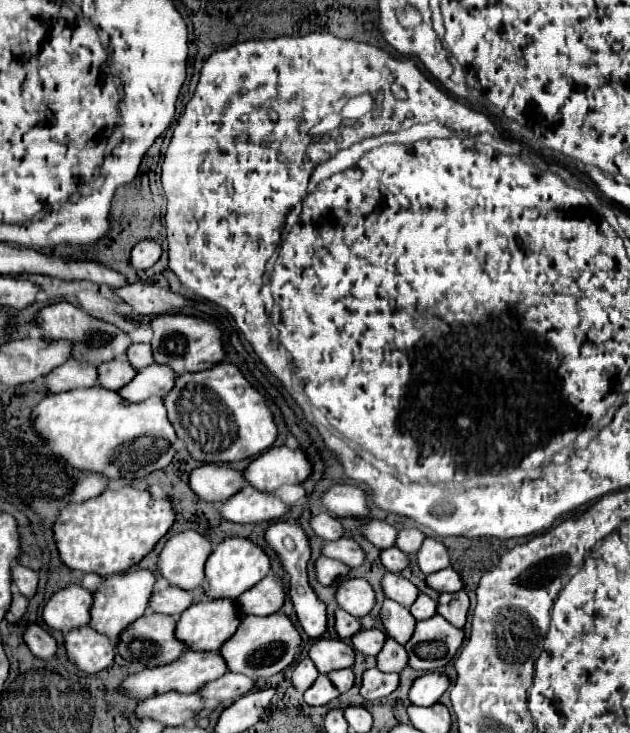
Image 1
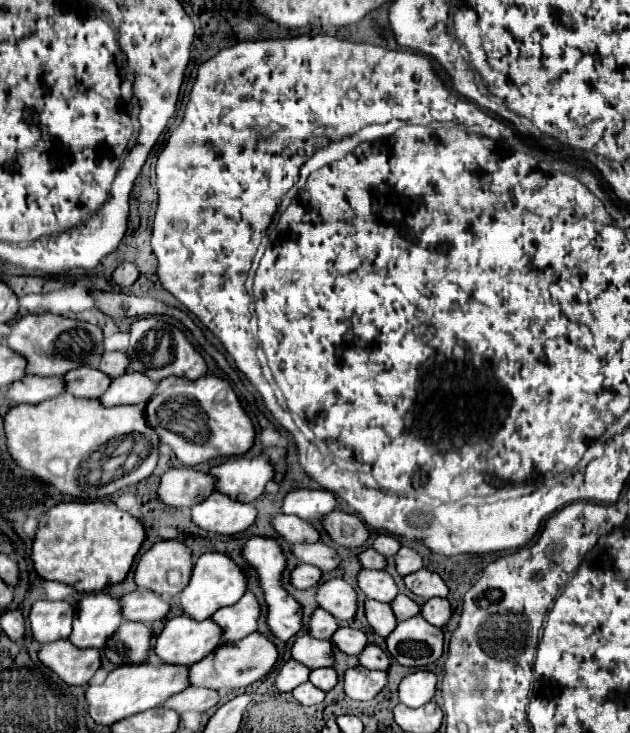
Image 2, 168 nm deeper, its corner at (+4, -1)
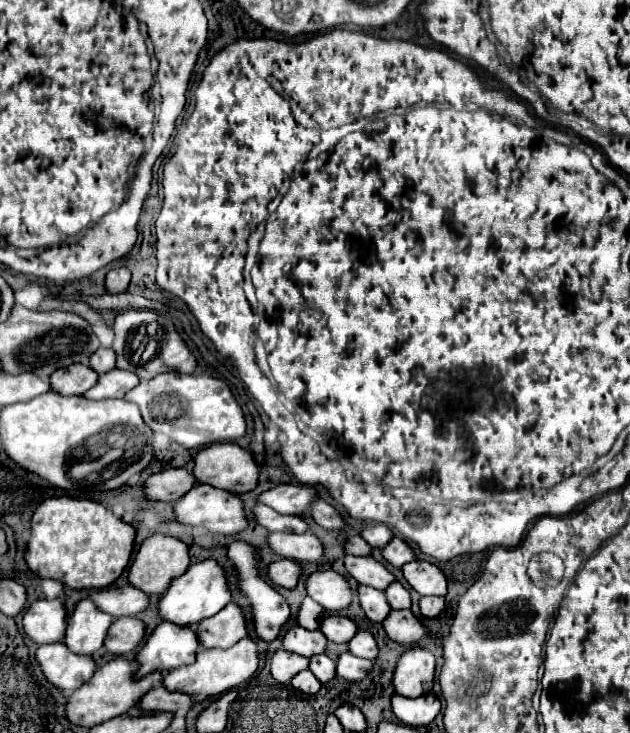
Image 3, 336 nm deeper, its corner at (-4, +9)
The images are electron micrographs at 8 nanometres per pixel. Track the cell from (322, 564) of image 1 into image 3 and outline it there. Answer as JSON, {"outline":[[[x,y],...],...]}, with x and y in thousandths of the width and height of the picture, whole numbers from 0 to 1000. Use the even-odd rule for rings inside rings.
{"outline":[[[441,763],[441,765],[435,765],[435,768],[425,771],[422,790],[432,798],[444,798],[451,804],[467,804],[476,782],[479,782],[476,768],[460,765],[460,763]]]}

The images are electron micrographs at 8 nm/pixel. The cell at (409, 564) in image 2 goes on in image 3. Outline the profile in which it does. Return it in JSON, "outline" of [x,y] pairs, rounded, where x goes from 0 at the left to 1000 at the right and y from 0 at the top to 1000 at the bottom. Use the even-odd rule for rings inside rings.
{"outline":[[[625,733],[610,749],[606,749],[606,760],[622,768],[625,774],[638,774],[648,765],[657,765],[657,754],[648,746],[648,741],[635,733]]]}

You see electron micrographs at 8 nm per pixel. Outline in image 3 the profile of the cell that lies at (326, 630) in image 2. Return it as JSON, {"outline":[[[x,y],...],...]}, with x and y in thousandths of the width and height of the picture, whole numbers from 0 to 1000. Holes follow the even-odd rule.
{"outline":[[[486,814],[486,817],[479,820],[479,825],[476,825],[476,831],[473,831],[470,850],[473,850],[476,855],[483,855],[483,858],[498,861],[498,858],[505,858],[505,853],[508,853],[511,834],[514,834],[514,831],[511,831],[502,820],[495,820],[492,814]]]}

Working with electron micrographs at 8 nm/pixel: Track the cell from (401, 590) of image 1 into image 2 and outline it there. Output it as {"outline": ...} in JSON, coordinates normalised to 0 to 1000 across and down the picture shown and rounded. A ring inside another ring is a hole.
{"outline":[[[575,776],[568,782],[568,801],[581,809],[584,817],[622,823],[622,817],[632,812],[632,801],[619,782],[613,779],[587,779]]]}

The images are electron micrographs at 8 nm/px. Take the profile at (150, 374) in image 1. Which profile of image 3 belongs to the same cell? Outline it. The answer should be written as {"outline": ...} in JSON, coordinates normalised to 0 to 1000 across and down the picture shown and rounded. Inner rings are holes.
{"outline":[[[178,503],[178,506],[159,512],[156,523],[146,531],[140,531],[140,536],[133,536],[133,542],[146,544],[146,547],[194,544],[219,523],[222,523],[222,517],[216,514],[216,509],[203,509],[203,506],[194,506],[194,503]]]}

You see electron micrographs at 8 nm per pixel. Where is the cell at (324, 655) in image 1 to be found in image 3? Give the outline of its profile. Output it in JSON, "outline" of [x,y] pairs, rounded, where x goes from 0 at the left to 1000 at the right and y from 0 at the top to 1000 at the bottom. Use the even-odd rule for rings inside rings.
{"outline":[[[457,855],[448,866],[448,885],[473,891],[479,896],[495,896],[517,888],[517,869],[508,861],[489,861],[483,855]]]}

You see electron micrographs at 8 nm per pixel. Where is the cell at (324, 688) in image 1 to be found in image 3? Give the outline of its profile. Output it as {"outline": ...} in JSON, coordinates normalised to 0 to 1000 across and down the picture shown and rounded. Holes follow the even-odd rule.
{"outline":[[[483,913],[483,915],[476,915],[470,924],[463,924],[460,935],[463,935],[470,943],[486,945],[486,948],[498,948],[498,945],[505,945],[505,940],[511,937],[511,932],[508,932],[508,929],[498,924],[498,918],[489,915],[489,913]]]}

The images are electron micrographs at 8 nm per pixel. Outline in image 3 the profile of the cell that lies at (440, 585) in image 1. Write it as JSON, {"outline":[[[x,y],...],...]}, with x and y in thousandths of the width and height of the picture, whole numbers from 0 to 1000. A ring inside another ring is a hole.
{"outline":[[[651,765],[638,774],[638,782],[651,801],[667,812],[708,812],[708,787],[705,782],[683,765]]]}

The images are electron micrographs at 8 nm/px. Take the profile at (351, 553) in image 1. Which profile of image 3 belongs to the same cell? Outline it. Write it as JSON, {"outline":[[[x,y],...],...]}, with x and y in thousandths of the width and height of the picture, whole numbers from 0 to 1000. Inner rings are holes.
{"outline":[[[429,727],[425,744],[432,754],[451,763],[470,763],[470,765],[511,765],[511,738],[495,727]]]}

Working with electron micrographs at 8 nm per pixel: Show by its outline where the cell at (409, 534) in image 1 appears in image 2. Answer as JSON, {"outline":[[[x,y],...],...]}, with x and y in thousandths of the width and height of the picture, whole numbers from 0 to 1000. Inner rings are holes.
{"outline":[[[600,730],[594,735],[594,744],[590,744],[600,754],[606,754],[610,760],[622,760],[629,757],[629,752],[638,746],[635,738],[625,733],[625,730]]]}

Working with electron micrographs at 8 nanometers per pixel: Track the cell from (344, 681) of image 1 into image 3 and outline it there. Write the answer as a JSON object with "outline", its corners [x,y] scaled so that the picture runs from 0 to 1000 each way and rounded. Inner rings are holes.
{"outline":[[[511,891],[502,896],[492,896],[492,915],[502,921],[508,932],[521,932],[533,924],[533,905]]]}

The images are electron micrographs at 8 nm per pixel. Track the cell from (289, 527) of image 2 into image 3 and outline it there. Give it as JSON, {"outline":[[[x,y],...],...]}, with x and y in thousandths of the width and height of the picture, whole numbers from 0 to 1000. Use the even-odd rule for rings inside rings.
{"outline":[[[406,686],[406,692],[400,694],[403,711],[410,716],[416,716],[425,724],[463,724],[463,727],[486,727],[489,716],[483,714],[479,705],[473,703],[444,703],[435,694],[429,694],[425,689]]]}

